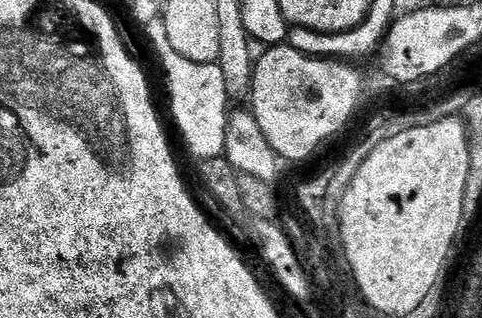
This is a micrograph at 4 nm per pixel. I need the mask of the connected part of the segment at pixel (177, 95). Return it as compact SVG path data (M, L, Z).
M164 18L149 21L147 28L149 39L157 50L157 59L165 70L165 83L169 86L169 107L181 130L182 141L189 146L190 153L197 161L224 156L231 100L227 93L227 81L223 81L223 69L217 63L187 61L187 57L175 53L175 48L167 38Z

